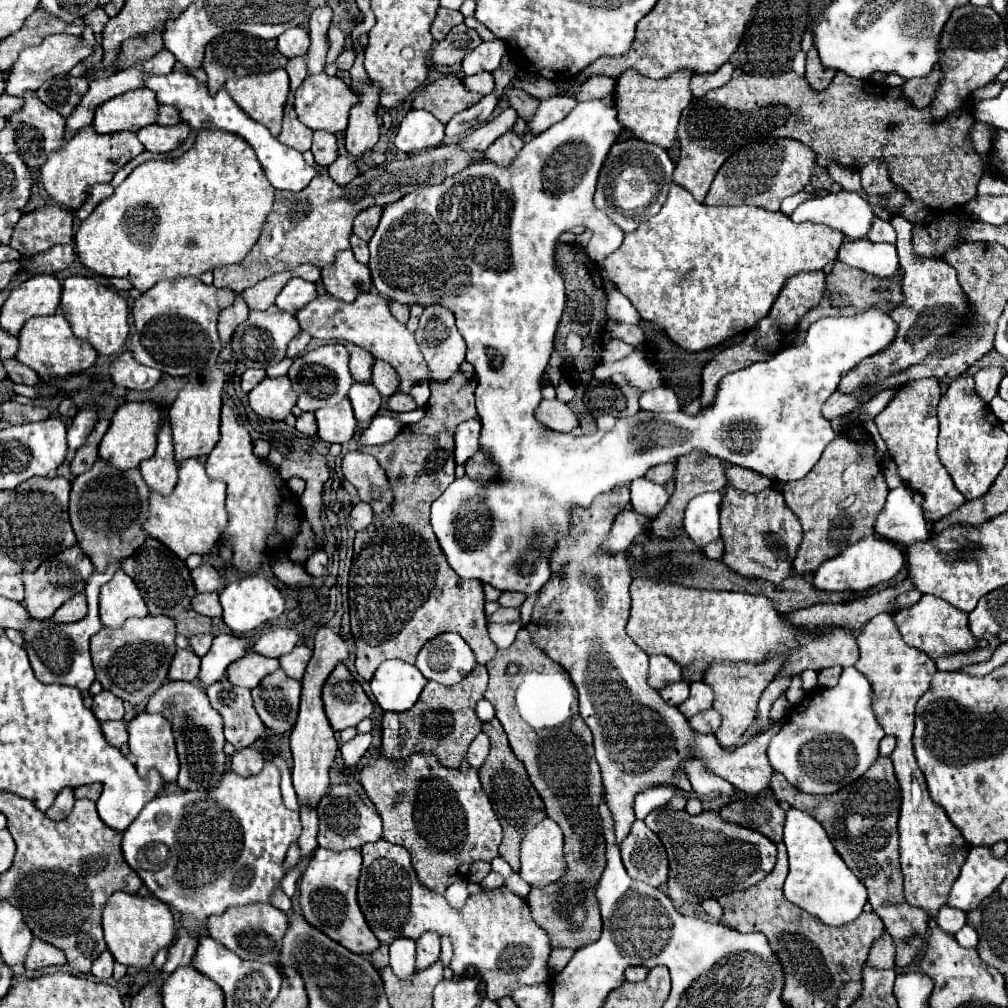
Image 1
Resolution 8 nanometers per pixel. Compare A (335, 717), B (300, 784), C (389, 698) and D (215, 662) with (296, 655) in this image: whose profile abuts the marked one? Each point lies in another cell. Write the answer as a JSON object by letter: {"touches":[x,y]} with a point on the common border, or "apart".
{"A":"apart","B":{"touches":[307,663]},"C":"apart","D":"apart"}

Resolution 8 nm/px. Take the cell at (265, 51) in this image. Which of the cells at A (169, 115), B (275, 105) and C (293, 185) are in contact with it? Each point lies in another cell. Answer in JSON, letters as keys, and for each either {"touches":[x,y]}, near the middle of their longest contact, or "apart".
{"A":"apart","B":{"touches":[252,73]},"C":{"touches":[211,94]}}

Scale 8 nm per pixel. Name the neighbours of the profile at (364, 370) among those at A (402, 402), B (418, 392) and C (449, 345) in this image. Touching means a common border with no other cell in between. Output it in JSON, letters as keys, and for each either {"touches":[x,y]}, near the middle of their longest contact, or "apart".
{"A":"apart","B":"apart","C":"apart"}

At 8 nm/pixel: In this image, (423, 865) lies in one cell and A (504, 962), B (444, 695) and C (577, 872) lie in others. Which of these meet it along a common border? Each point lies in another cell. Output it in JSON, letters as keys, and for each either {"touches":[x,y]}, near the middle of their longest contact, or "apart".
{"A":{"touches":[412,866]},"B":{"touches":[415,755]},"C":"apart"}

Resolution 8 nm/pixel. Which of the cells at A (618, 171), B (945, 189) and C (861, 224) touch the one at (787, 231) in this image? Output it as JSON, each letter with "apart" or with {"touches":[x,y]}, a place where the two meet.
{"A":{"touches":[655,214]},"B":{"touches":[689,192]},"C":{"touches":[819,224]}}

